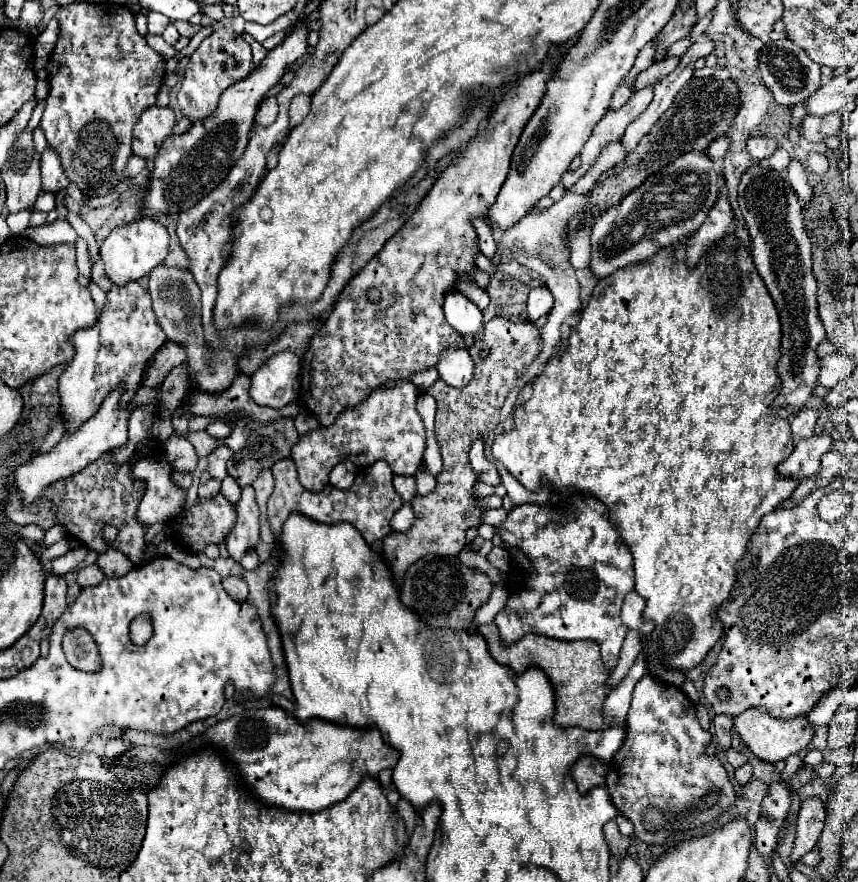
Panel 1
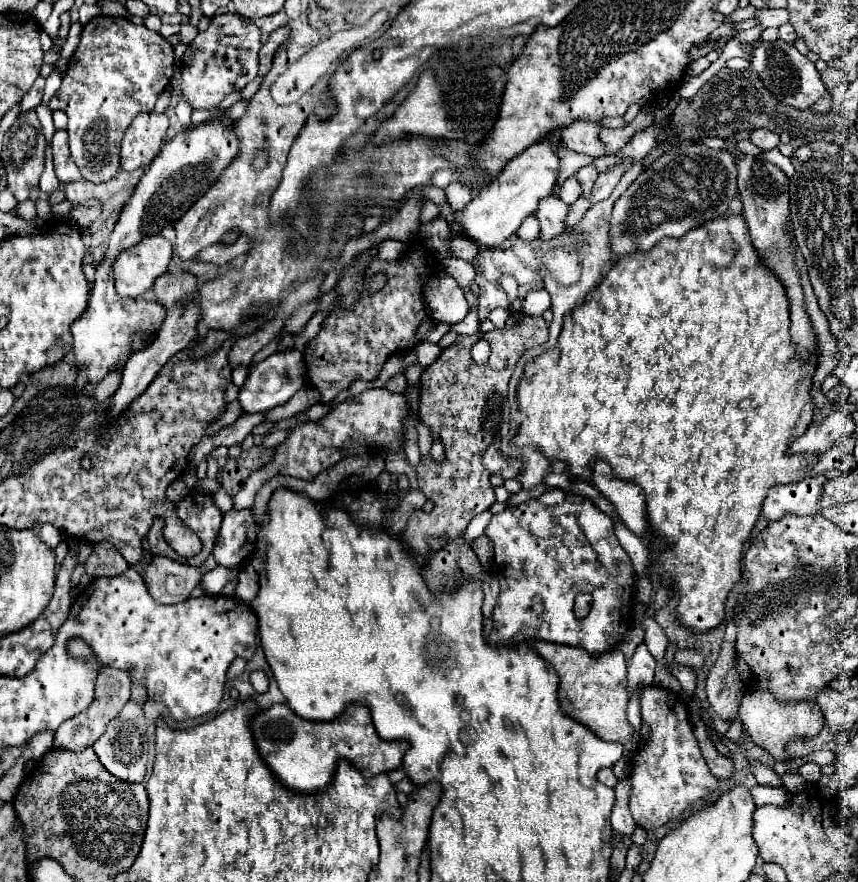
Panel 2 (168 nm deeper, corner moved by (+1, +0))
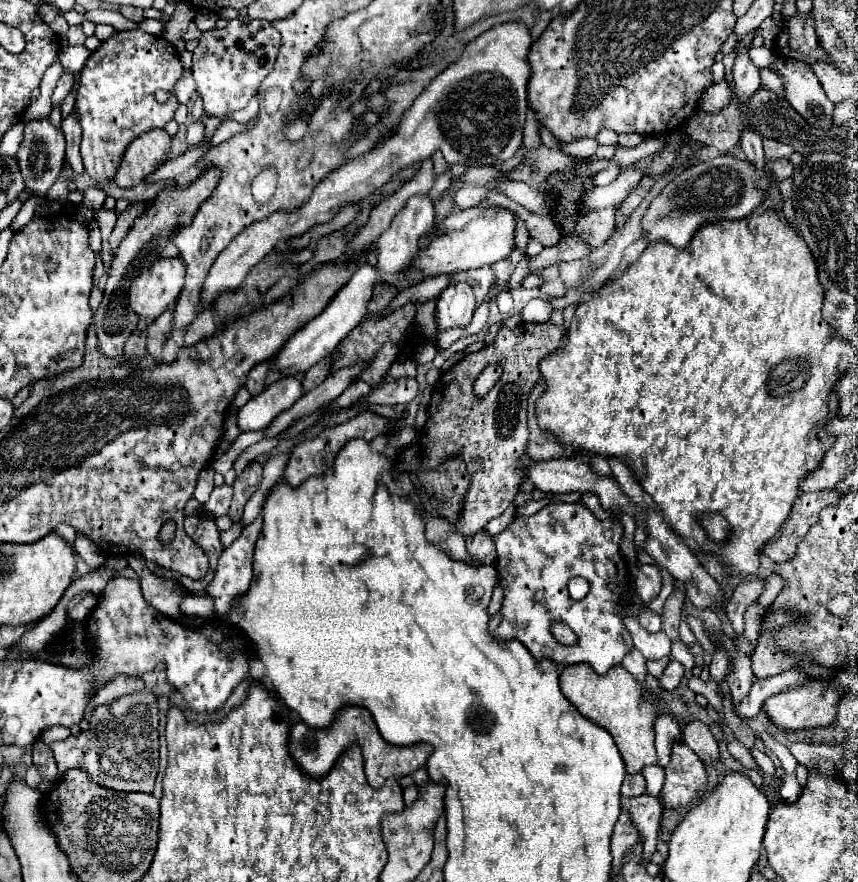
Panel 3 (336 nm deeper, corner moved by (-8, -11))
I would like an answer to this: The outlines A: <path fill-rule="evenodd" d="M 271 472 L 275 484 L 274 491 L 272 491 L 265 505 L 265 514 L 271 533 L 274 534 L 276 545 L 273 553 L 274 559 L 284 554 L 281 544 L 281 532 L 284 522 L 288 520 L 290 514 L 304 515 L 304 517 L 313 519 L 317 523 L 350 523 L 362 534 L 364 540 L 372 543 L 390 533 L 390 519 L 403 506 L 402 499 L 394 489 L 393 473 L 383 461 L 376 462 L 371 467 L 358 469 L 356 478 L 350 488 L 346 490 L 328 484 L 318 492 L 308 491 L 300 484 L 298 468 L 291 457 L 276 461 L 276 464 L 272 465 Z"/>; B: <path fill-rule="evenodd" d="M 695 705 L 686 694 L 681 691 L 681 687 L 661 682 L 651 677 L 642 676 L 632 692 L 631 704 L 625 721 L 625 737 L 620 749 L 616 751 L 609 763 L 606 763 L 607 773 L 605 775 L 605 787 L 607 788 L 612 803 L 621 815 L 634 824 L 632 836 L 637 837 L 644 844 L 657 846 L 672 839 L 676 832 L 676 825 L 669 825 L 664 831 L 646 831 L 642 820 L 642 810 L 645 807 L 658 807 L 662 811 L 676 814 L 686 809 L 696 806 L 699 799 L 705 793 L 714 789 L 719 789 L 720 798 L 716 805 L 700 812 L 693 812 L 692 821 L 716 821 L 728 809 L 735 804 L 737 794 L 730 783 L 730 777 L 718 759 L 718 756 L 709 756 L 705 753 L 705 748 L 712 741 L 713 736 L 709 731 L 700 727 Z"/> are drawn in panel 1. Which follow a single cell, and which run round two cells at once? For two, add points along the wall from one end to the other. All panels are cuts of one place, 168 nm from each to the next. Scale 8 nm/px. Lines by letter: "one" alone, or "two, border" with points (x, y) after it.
A: one
B: one

